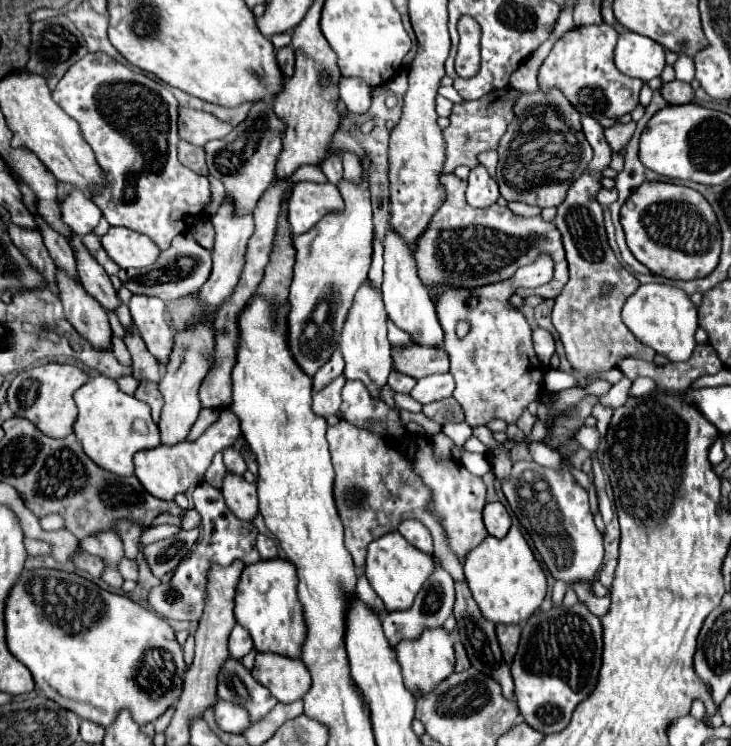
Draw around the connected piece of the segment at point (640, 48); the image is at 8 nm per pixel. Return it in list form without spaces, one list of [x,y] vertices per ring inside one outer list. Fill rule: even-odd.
[[[625,31],[615,47],[615,65],[627,77],[649,81],[659,77],[665,67],[665,49],[639,33]]]

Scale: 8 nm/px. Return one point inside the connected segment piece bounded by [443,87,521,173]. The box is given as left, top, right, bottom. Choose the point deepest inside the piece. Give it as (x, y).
(476, 126)

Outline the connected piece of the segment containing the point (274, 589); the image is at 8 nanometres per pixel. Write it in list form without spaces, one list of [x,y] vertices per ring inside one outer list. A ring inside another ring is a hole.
[[[287,559],[259,561],[243,569],[235,595],[235,619],[245,627],[259,653],[279,653],[285,657],[299,657],[305,643],[307,625],[303,607],[297,599],[297,569]]]

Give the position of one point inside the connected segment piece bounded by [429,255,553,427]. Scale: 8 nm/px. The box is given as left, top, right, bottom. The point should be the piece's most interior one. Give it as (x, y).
(497, 374)

